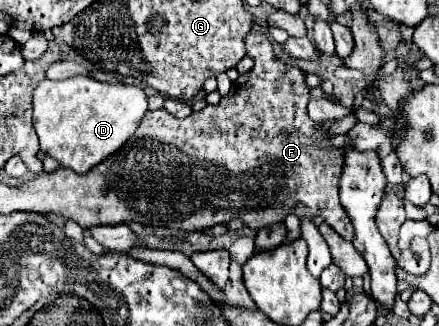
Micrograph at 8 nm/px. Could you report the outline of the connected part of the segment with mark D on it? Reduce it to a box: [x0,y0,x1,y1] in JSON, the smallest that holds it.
[33,75,147,173]

